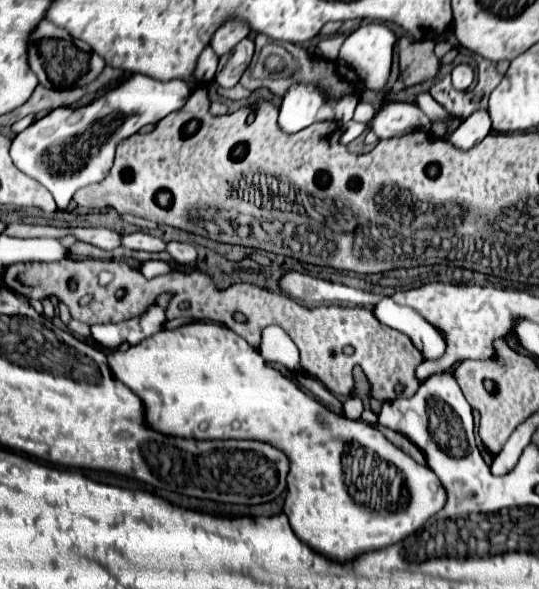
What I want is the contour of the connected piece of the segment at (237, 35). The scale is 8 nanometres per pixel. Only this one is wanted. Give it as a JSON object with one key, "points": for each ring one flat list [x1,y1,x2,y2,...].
{"points":[[231,19,229,23,225,23,223,27,219,27,217,31,215,31,215,35,213,35,213,39,211,39,211,49,219,55,219,57,223,57,225,53,229,53,233,47,235,47,235,43,239,43,241,39,245,39,245,37,249,37,249,27,247,27,247,23,243,23,243,21,235,21,235,19]]}

